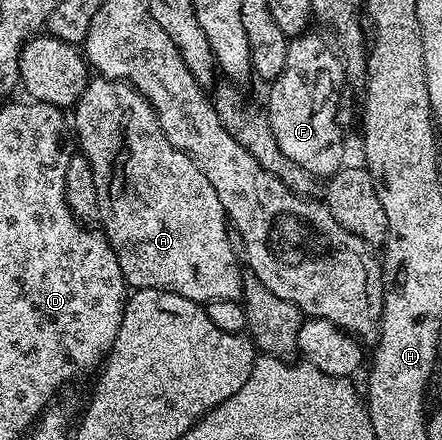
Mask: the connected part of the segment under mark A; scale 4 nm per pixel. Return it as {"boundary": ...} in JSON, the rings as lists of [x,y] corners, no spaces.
{"boundary":[[[96,76],[89,81],[88,87],[76,101],[74,113],[76,113],[76,130],[80,133],[81,147],[79,146],[79,149],[92,166],[98,215],[100,214],[101,220],[104,221],[102,232],[108,237],[108,243],[114,248],[114,252],[118,256],[118,264],[122,264],[122,276],[128,281],[129,287],[153,286],[156,290],[172,290],[175,294],[181,294],[201,304],[214,300],[239,299],[244,293],[242,280],[245,275],[240,271],[239,264],[236,263],[238,250],[237,247],[236,250],[232,247],[233,235],[230,233],[228,216],[222,208],[222,200],[218,200],[218,192],[214,192],[214,184],[210,184],[210,180],[206,180],[202,167],[185,150],[179,150],[174,148],[174,144],[170,144],[170,140],[166,138],[166,132],[162,132],[162,124],[158,120],[156,109],[129,82],[119,82],[116,78]]]}

